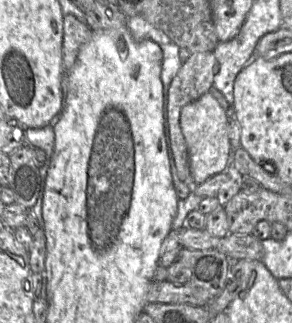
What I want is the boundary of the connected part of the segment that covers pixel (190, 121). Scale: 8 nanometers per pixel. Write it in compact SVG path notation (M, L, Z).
M210 92L182 107L180 126L186 140L191 177L195 184L201 184L209 177L228 169L231 153L228 118Z

